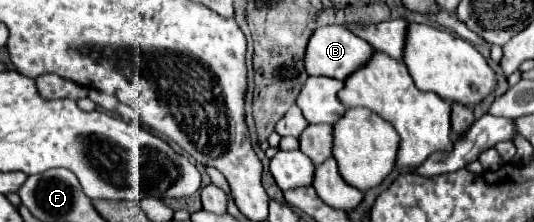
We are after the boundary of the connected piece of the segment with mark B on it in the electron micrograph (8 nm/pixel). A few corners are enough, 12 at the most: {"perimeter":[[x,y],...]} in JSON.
{"perimeter":[[324,26],[306,48],[310,76],[346,80],[374,56],[348,28]]}

